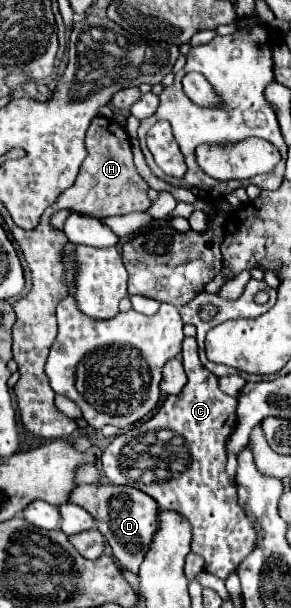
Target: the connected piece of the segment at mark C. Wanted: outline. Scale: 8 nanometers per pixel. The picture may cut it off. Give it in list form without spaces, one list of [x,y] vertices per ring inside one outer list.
[[[195,337],[183,339],[181,355],[187,373],[187,385],[183,387],[183,391],[179,395],[169,395],[157,409],[157,413],[149,419],[139,421],[133,427],[121,431],[103,451],[101,463],[109,483],[137,487],[151,495],[161,509],[171,509],[187,517],[193,525],[191,551],[205,559],[207,573],[217,575],[225,581],[233,571],[237,571],[241,561],[255,549],[257,543],[255,523],[247,517],[245,509],[237,501],[237,481],[231,481],[225,471],[225,443],[237,423],[237,397],[225,395],[219,389],[219,379],[207,367],[203,367],[197,355]]]

